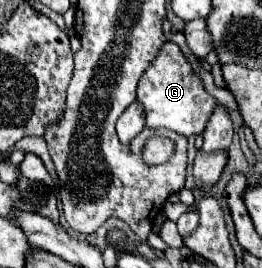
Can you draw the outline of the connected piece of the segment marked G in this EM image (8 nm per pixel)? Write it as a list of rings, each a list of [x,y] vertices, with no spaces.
[[[164,42],[158,56],[148,66],[138,84],[138,102],[146,112],[146,126],[168,128],[184,136],[198,136],[204,132],[216,100],[204,90],[202,80],[194,74],[186,56],[174,42]]]

